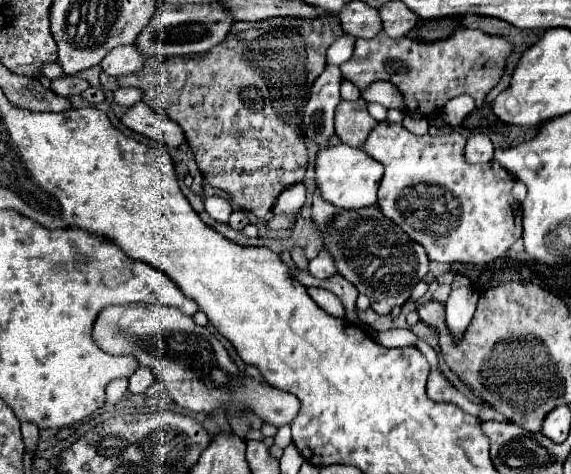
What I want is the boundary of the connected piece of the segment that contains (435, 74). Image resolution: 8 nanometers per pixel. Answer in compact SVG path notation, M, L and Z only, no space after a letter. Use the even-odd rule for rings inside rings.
M456 30L450 38L438 40L438 42L422 42L422 40L412 40L412 38L390 38L384 32L378 34L376 38L370 40L356 40L354 46L354 54L348 62L344 62L340 66L344 80L350 80L352 84L356 84L360 90L366 90L368 86L372 86L378 80L386 80L392 82L404 96L406 100L406 108L410 108L410 112L426 116L428 112L440 112L442 106L450 100L456 98L460 94L470 94L476 100L476 106L484 104L486 94L498 84L500 74L502 74L502 66L506 56L514 50L514 46L502 38L494 38L484 34L482 30Z

